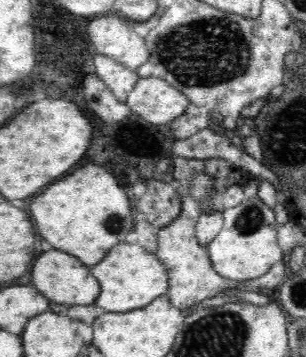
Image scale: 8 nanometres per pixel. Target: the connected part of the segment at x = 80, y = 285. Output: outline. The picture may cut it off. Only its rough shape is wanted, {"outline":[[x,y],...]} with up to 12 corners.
{"outline":[[60,250],[42,252],[30,285],[51,303],[94,305],[90,269]]}

